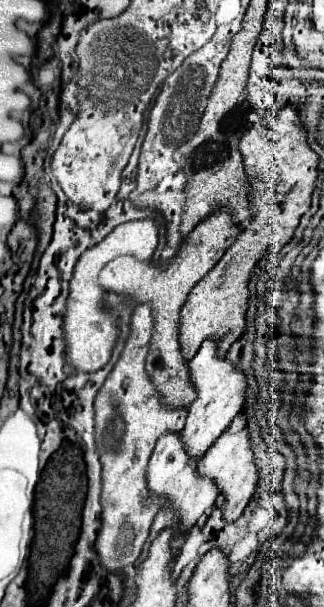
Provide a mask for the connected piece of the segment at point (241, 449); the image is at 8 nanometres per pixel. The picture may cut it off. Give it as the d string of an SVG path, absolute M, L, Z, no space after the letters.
M242 429L234 435L230 435L228 431L224 431L216 445L210 447L206 451L206 455L198 461L198 475L200 477L206 477L210 479L218 491L222 493L224 497L224 505L222 505L222 513L224 513L224 521L226 523L232 523L236 521L244 507L248 505L254 489L256 489L256 483L258 483L258 469L254 465L254 457L252 457L252 445L250 445L250 439L248 439L248 433Z

